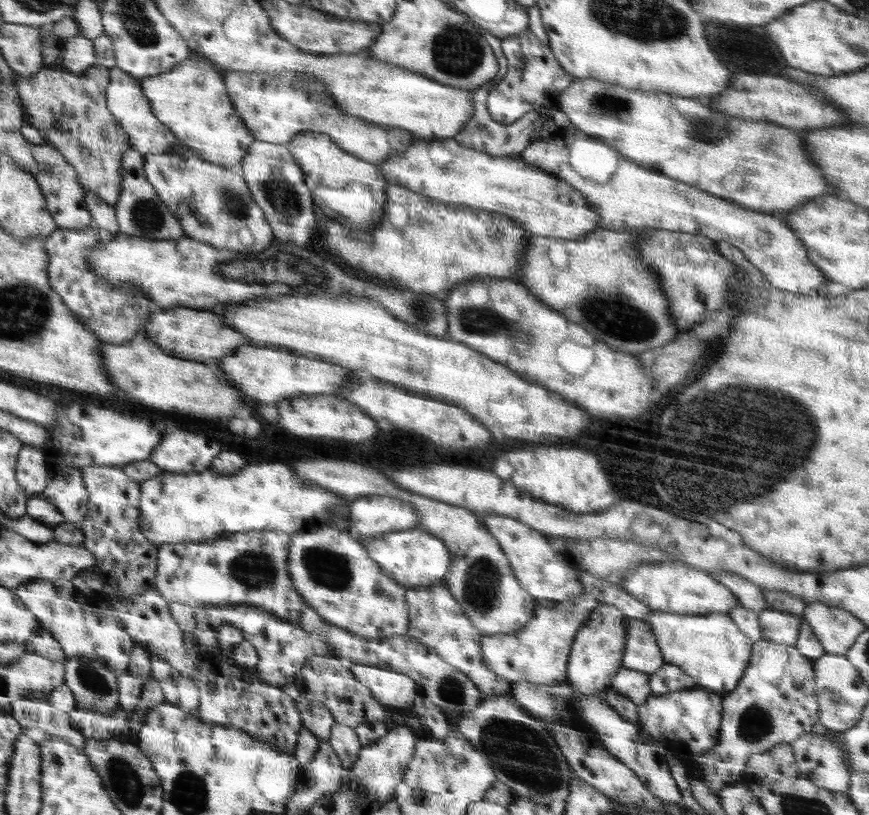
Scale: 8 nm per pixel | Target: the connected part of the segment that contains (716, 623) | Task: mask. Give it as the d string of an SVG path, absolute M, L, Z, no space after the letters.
M653 610L642 619L651 626L664 661L680 667L694 680L697 688L723 697L739 686L750 662L752 640L727 614L683 615Z

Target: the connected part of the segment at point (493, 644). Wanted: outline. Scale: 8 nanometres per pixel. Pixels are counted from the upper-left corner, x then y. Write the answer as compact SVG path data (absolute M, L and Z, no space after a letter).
M582 596L578 601L548 601L547 603L536 602L536 612L532 616L528 626L514 634L483 635L481 640L482 660L488 666L496 678L506 680L506 684L514 684L520 681L528 681L536 685L558 686L568 685L568 660L569 654L578 631L589 619L591 612L601 604L600 601Z

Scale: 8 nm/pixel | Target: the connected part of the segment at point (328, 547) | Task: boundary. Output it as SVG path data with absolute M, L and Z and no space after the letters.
M328 524L291 535L287 567L296 592L334 626L381 641L407 634L410 619L406 587L386 574L350 532Z

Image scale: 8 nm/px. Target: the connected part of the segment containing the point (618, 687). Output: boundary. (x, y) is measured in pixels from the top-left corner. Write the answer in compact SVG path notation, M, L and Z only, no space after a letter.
M623 668L614 677L611 687L628 701L642 705L653 693L650 689L649 674Z

